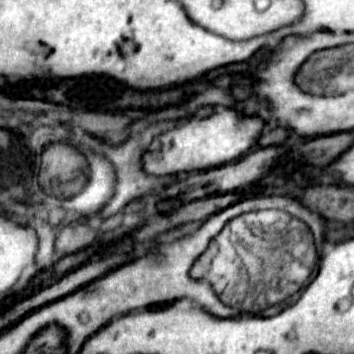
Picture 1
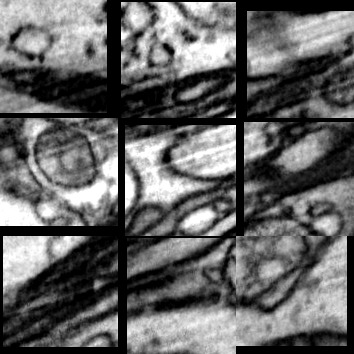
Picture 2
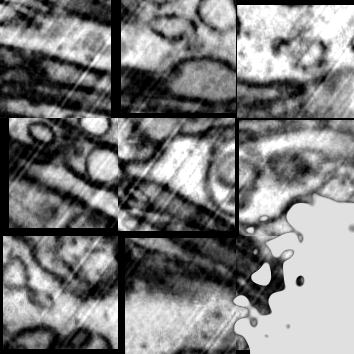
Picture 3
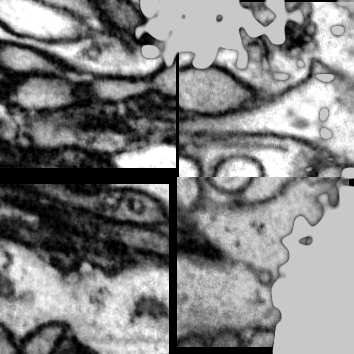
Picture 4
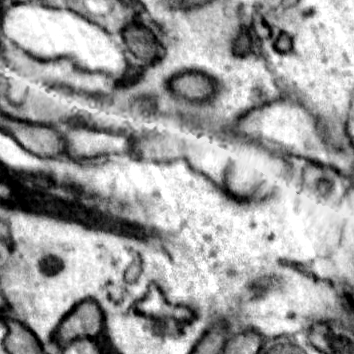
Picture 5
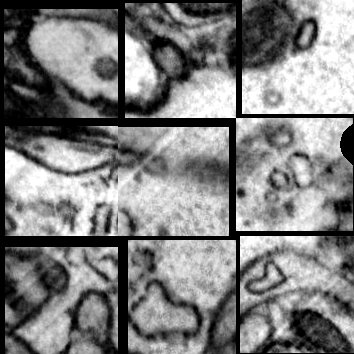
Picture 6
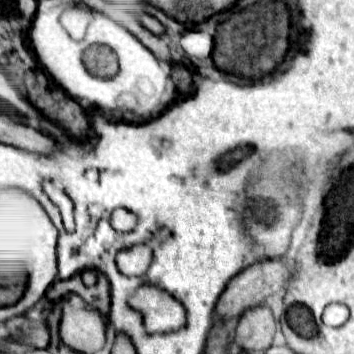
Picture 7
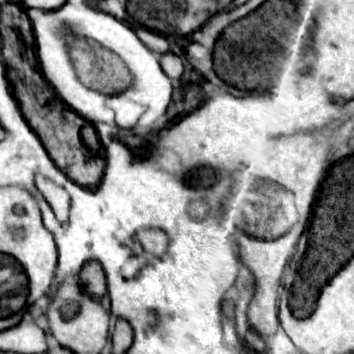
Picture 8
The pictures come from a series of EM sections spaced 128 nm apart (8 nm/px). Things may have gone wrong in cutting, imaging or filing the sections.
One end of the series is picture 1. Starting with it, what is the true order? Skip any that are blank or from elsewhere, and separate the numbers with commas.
1, 2, 3, 4, 5, 6, 7, 8

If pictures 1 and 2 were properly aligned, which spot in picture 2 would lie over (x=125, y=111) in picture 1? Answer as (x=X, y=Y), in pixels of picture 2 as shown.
(x=127, y=112)

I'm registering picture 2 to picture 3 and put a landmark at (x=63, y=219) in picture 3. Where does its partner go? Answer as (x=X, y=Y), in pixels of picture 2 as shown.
(x=306, y=231)

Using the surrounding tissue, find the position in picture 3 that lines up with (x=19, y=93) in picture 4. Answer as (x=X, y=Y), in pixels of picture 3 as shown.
(x=12, y=101)

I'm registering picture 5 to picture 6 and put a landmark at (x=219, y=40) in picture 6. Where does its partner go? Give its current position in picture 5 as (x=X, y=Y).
(x=206, y=35)

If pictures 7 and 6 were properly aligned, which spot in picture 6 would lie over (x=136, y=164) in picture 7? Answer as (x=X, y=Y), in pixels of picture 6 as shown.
(x=128, y=173)

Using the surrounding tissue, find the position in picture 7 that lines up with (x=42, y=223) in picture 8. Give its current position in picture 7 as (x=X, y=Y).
(x=45, y=218)

